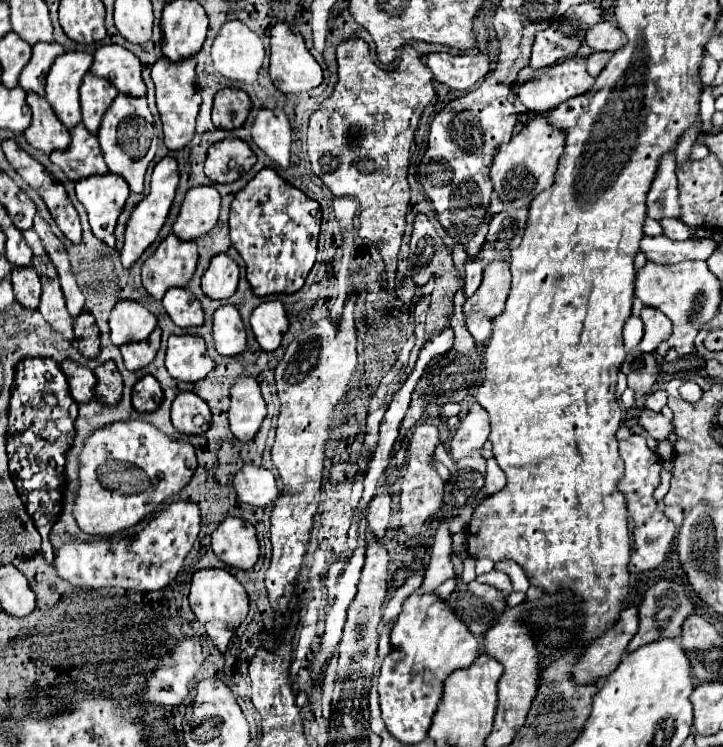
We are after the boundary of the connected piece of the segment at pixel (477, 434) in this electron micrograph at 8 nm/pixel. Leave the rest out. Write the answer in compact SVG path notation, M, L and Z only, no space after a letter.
M472 404L470 412L454 432L450 440L450 450L452 459L457 463L460 458L468 456L470 450L480 450L484 442L488 440L490 434L490 422L488 422L488 412L480 408L480 404Z

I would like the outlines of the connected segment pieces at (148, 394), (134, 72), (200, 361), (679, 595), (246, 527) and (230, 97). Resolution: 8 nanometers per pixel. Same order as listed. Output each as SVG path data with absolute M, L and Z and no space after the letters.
M144 376L132 392L132 404L138 412L154 412L162 404L162 388L154 376Z
M100 46L94 54L94 64L90 72L94 76L110 80L118 88L118 92L126 96L146 96L146 84L140 76L142 64L130 50L122 46Z
M170 336L166 368L174 380L198 382L212 372L214 360L206 354L206 344L200 336Z
M664 578L664 580L658 580L642 598L640 606L638 606L638 612L640 612L640 628L638 628L638 634L632 638L632 642L628 644L628 650L636 650L648 642L654 642L658 638L664 638L664 636L680 636L680 628L682 628L682 622L694 612L694 606L690 602L690 598L686 596L684 592L684 586Z
M226 518L212 534L214 554L228 566L250 570L258 560L258 538L250 522Z
M224 88L214 96L212 122L218 130L236 130L244 124L252 108L252 102L244 90Z

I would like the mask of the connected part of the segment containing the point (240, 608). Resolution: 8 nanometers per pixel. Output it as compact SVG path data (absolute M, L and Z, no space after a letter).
M222 568L198 570L192 576L192 588L190 588L188 600L196 620L206 628L206 634L210 636L214 646L220 652L226 652L226 646L232 634L238 630L238 626L248 614L248 594L242 588L242 584L228 570L222 570Z

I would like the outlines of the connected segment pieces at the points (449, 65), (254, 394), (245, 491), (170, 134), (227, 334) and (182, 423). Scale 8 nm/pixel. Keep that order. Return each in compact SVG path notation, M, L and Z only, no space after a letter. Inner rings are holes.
M432 52L428 54L428 68L438 82L448 84L452 90L470 90L488 74L490 58L484 52L464 58L446 58L446 54L440 54L440 62L434 62Z
M240 378L230 388L230 400L230 430L238 440L248 442L256 436L266 416L266 402L258 382L254 378Z
M244 466L234 476L234 488L240 502L266 508L278 498L278 486L274 474L266 468Z
M160 58L152 66L152 80L156 84L156 106L162 118L164 126L164 144L168 150L182 150L194 136L194 124L200 110L200 94L196 86L196 74L194 74L194 58L188 58L184 62L170 62L168 58Z
M226 304L214 312L214 342L222 356L236 356L246 348L246 330L234 306Z
M180 392L172 402L172 424L182 434L202 436L210 428L212 412L194 392Z

